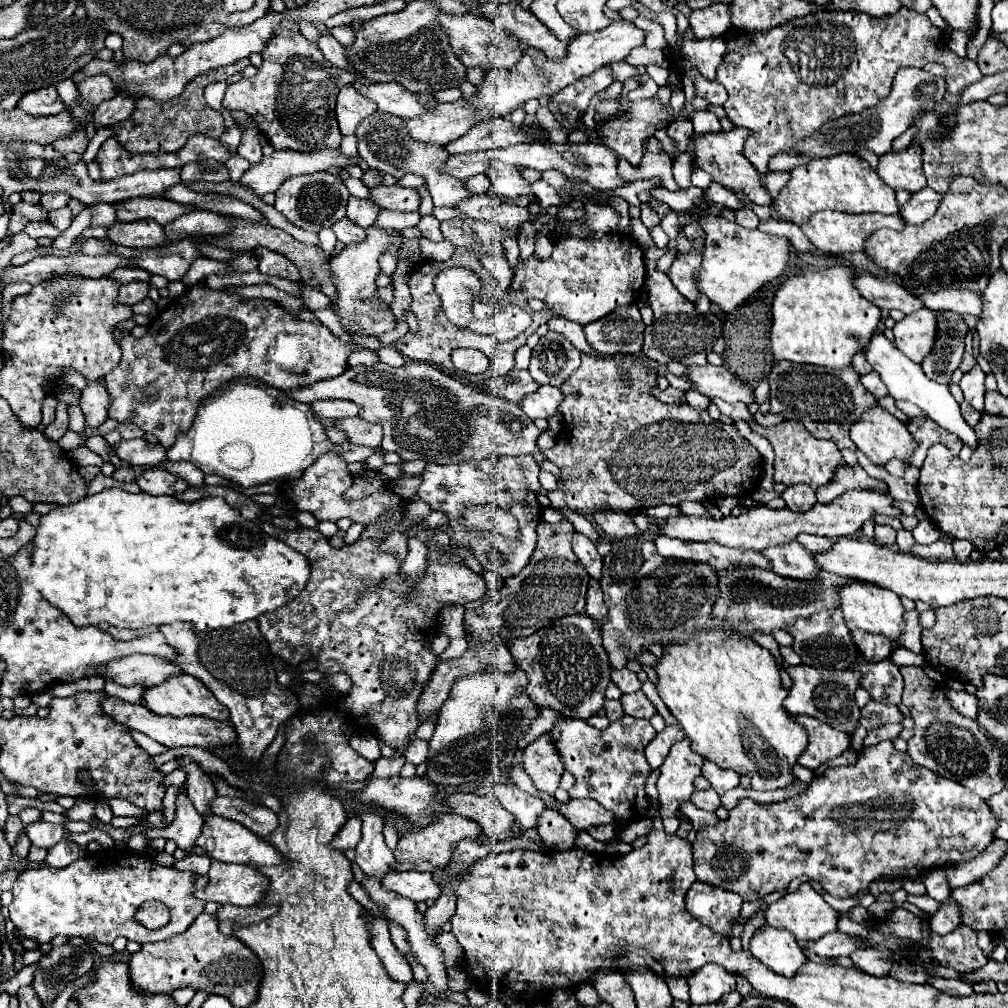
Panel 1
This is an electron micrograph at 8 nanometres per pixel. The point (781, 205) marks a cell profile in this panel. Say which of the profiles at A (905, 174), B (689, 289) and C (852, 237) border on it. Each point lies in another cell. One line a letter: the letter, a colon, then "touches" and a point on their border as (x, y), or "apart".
A: touches (883, 181)
B: apart
C: touches (848, 213)

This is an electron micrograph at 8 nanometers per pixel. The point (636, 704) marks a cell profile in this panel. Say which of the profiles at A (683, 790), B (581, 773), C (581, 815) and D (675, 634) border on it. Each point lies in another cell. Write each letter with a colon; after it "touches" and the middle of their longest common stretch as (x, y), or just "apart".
A: apart
B: touches (636, 717)
C: apart
D: apart

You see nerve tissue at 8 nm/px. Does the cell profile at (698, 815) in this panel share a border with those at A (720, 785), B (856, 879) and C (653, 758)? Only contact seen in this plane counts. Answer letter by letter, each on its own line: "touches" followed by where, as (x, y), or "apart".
A: apart
B: touches (702, 827)
C: apart

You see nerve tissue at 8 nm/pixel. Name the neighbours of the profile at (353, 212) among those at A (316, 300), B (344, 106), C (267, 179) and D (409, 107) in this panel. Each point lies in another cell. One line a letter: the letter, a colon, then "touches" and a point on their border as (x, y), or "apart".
A: apart
B: apart
C: apart
D: apart

